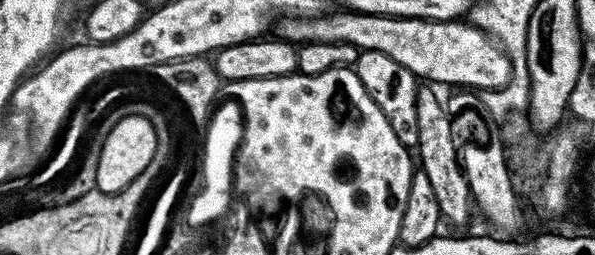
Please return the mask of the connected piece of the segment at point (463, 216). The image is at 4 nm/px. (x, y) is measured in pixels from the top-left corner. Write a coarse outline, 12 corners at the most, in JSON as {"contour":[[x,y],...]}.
{"contour":[[418,90],[416,161],[443,222],[470,217],[470,184],[443,98]]}

